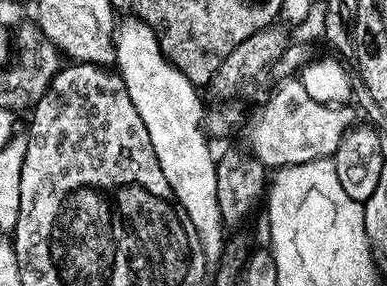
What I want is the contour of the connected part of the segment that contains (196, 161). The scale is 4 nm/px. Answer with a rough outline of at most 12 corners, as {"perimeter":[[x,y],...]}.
{"perimeter":[[123,17],[115,63],[208,265],[223,258],[196,84]]}

